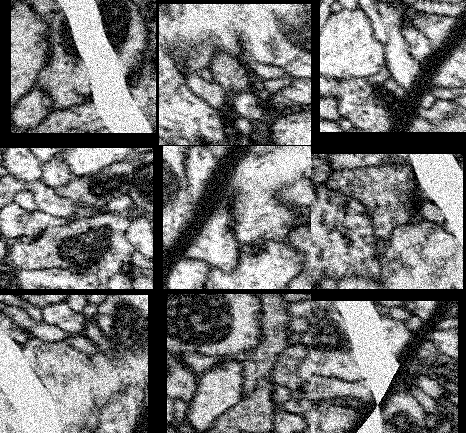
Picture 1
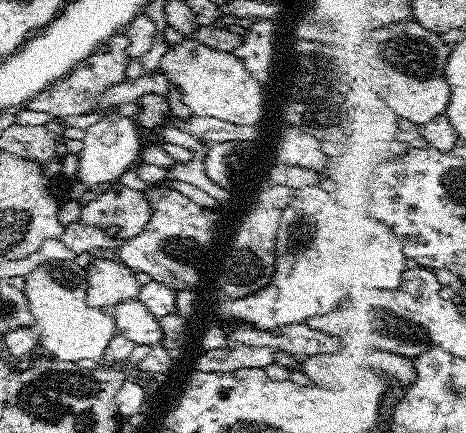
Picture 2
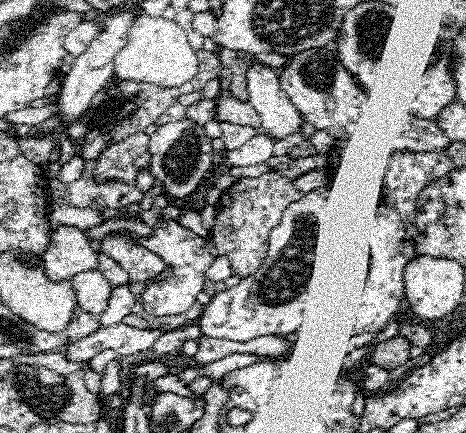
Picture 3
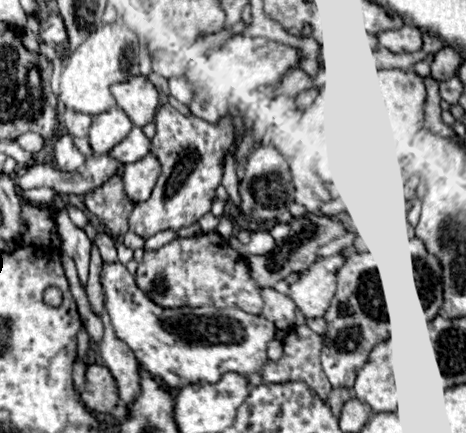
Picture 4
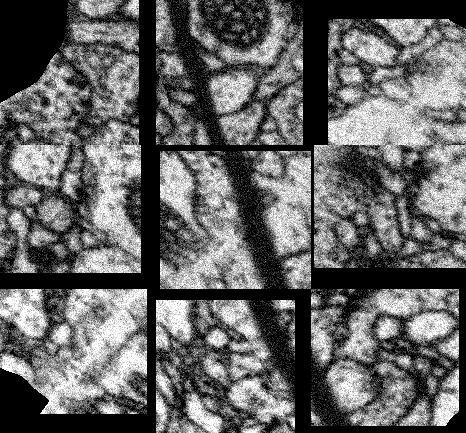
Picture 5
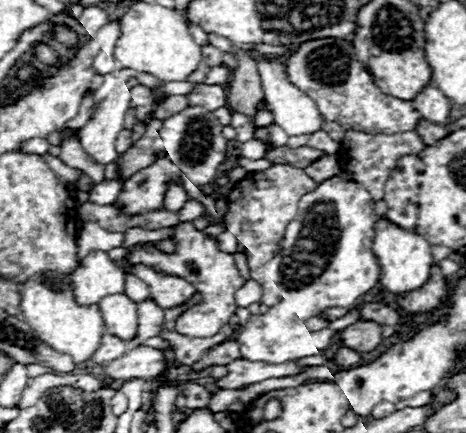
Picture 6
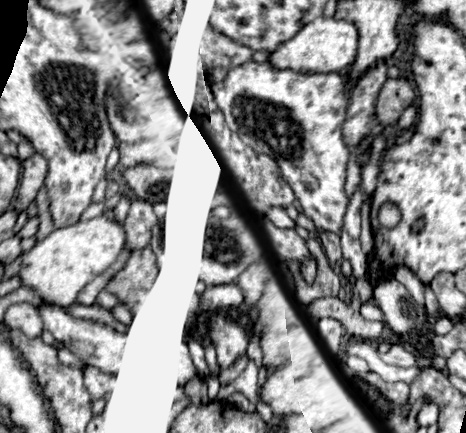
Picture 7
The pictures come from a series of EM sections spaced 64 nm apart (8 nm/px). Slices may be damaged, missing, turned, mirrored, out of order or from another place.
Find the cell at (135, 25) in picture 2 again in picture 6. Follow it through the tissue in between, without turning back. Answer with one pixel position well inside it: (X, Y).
(92, 19)

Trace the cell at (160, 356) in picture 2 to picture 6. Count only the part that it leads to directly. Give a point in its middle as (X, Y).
(145, 362)

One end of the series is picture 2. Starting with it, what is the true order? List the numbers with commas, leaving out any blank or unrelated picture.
2, 4, 7, 6, 3, 1, 5

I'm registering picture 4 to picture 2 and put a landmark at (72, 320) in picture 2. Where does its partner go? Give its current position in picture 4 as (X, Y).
(91, 76)

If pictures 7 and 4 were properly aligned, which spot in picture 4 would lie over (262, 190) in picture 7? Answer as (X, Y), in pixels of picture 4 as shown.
(166, 268)

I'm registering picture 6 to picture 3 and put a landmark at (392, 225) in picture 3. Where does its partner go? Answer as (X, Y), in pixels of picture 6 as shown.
(361, 203)

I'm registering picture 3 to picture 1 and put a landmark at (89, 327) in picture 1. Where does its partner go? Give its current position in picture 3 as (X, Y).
(224, 162)

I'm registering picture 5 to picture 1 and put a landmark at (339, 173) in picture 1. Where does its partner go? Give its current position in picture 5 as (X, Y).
(83, 45)

